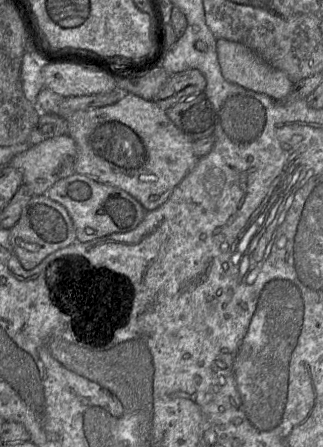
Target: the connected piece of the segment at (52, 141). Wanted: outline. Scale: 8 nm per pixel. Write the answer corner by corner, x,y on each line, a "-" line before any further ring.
68,134
55,136
15,155
8,165
23,174
23,184
34,196
44,195
58,180
73,175
76,143

